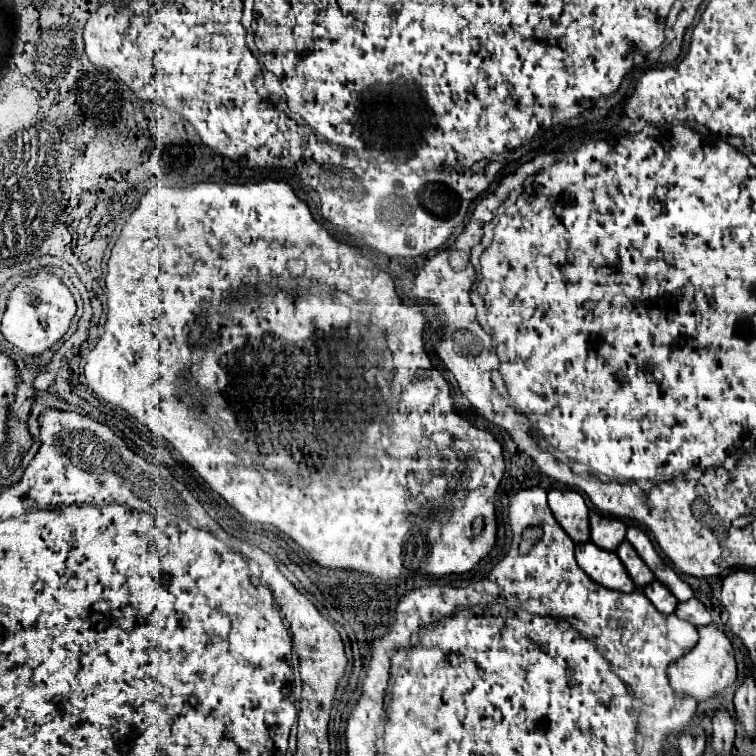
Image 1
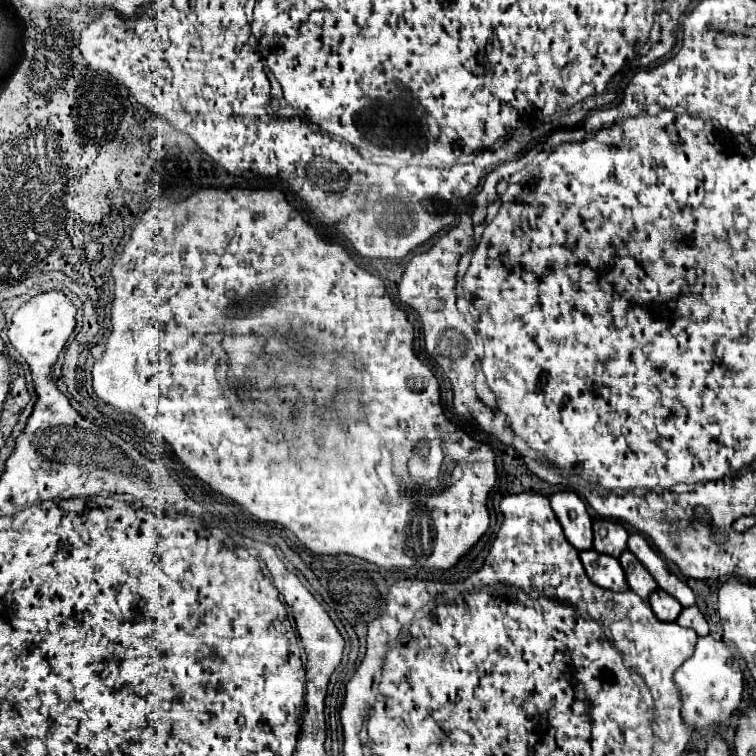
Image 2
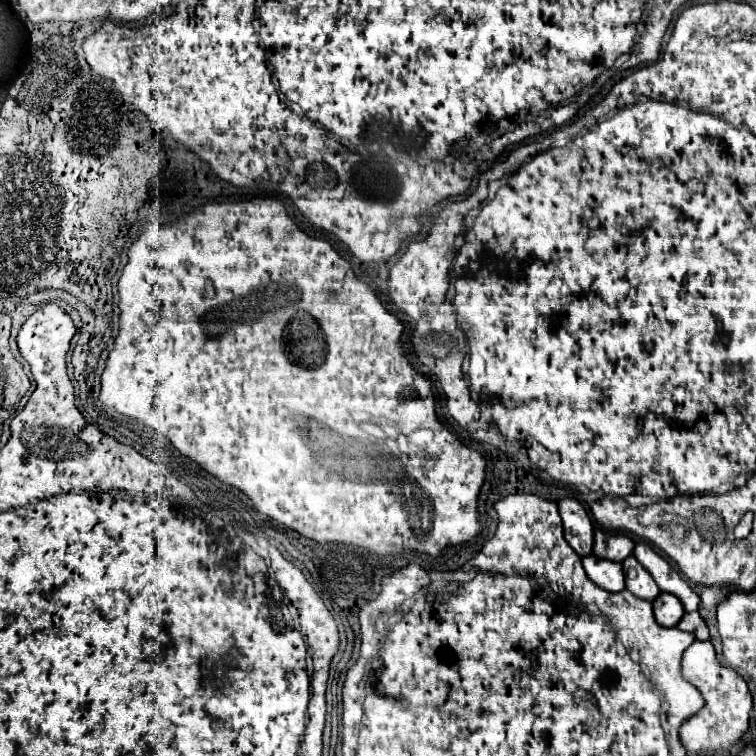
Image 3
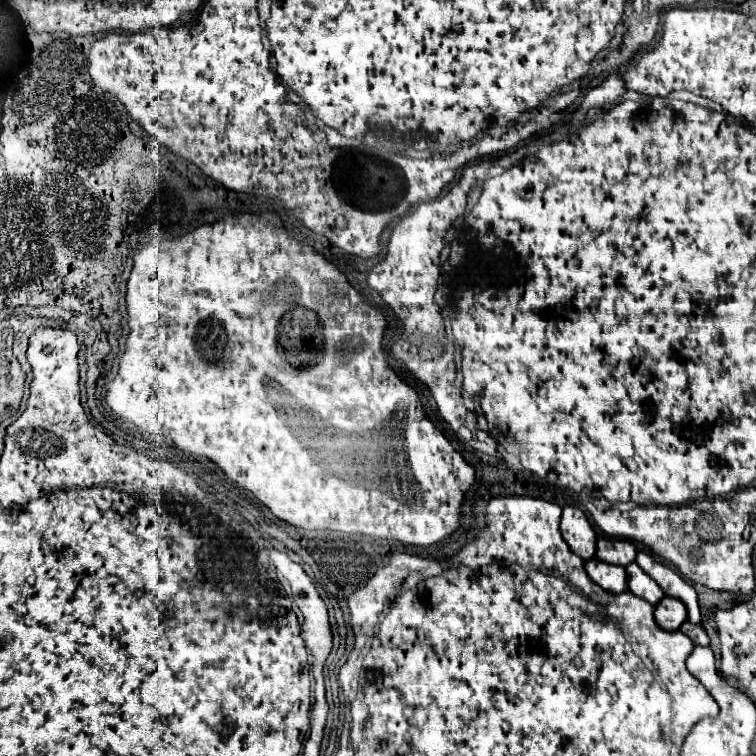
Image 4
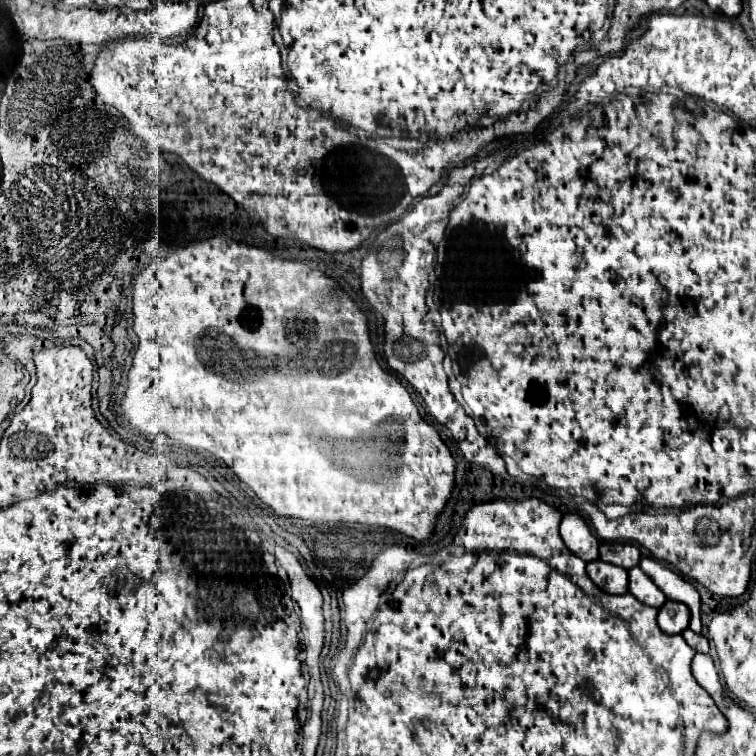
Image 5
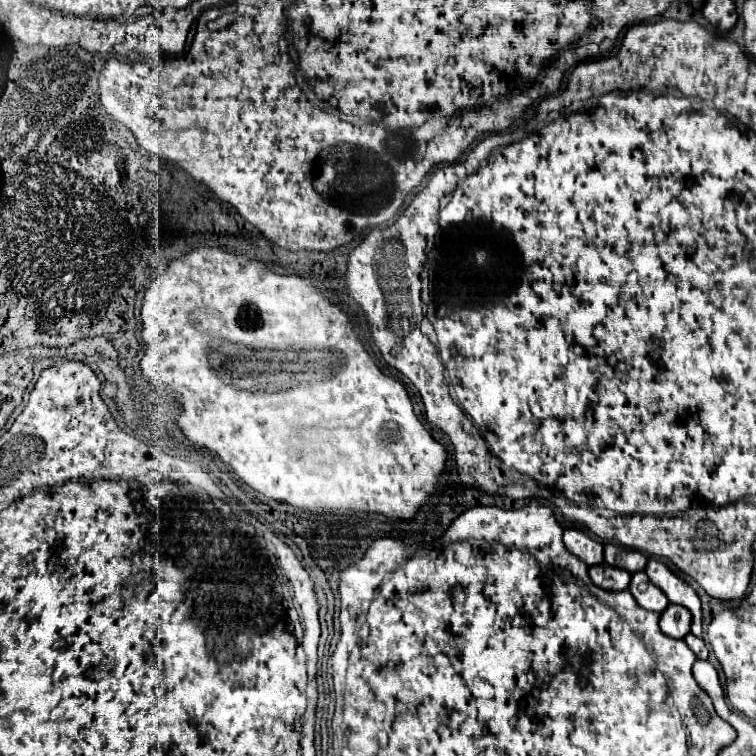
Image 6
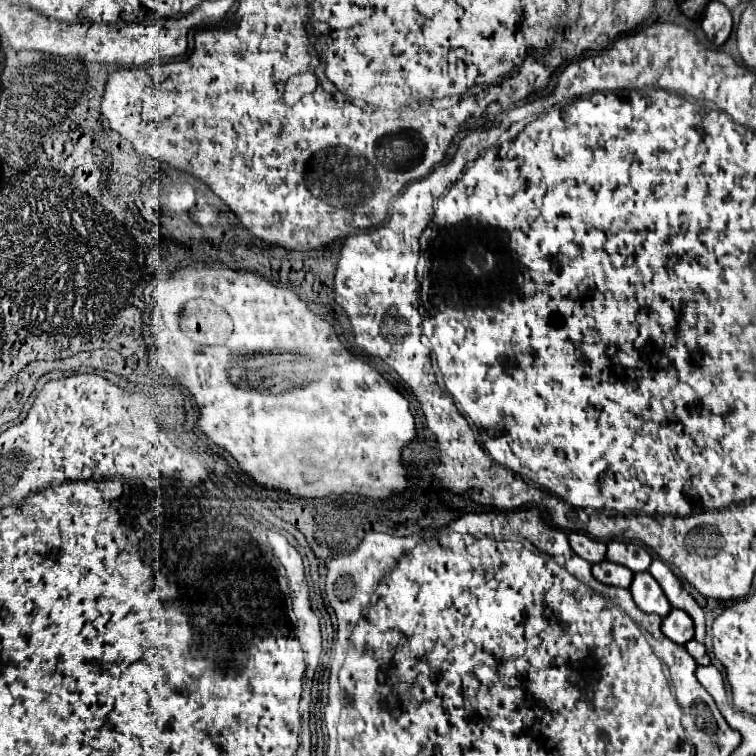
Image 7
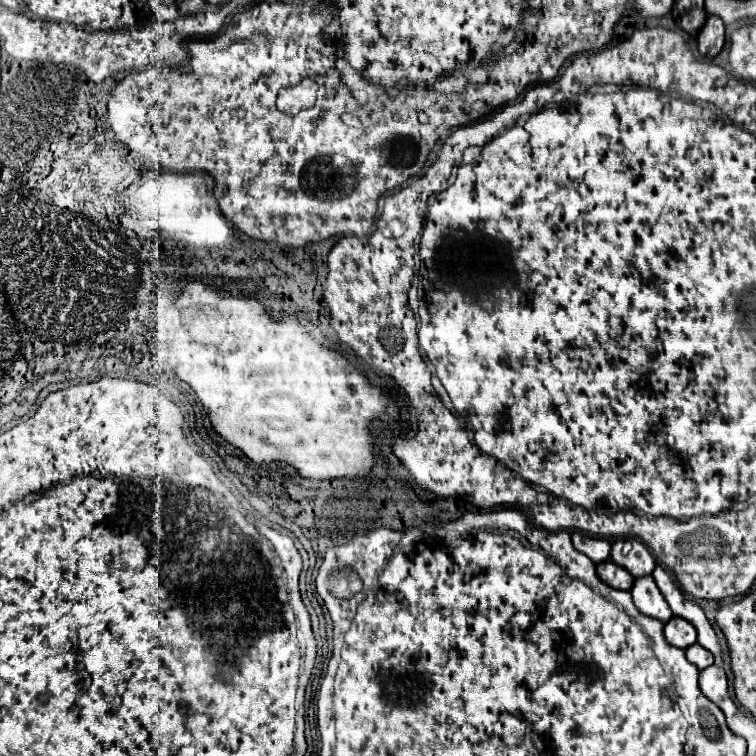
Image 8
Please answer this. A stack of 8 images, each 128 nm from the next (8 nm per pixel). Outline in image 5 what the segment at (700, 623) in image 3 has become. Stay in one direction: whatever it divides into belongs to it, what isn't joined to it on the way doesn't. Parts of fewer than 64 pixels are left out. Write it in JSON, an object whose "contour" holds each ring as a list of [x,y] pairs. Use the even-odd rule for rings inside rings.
{"contour":[[[688,628],[688,630],[682,632],[682,636],[684,636],[684,640],[688,642],[688,646],[692,646],[696,652],[708,654],[708,640],[706,640],[702,634],[696,634],[696,632],[692,632],[692,630]]]}

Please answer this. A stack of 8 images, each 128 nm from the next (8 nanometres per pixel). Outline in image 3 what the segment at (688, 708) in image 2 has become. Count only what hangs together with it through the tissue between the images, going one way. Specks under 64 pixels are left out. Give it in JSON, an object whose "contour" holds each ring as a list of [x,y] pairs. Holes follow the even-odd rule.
{"contour":[[[696,640],[686,648],[682,656],[682,676],[692,686],[696,686],[704,698],[704,708],[692,714],[692,718],[688,718],[680,726],[680,740],[684,748],[690,754],[698,754],[700,750],[730,748],[734,742],[738,742],[742,734],[748,730],[748,718],[752,710],[752,696],[748,692],[748,684],[744,682],[744,678],[732,668],[726,668],[718,662],[710,640]]]}

